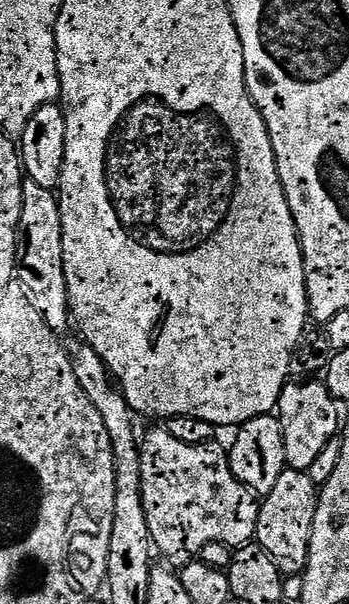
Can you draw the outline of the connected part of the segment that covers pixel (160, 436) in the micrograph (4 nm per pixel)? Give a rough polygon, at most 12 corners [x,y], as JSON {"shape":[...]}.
{"shape":[[143,433],[143,504],[163,555],[255,539],[260,500],[226,450]]}

